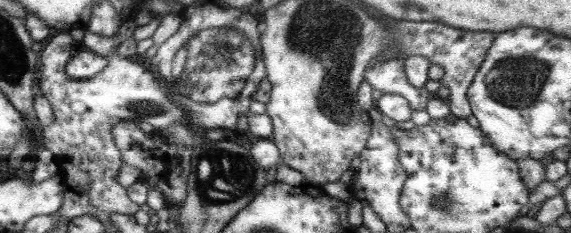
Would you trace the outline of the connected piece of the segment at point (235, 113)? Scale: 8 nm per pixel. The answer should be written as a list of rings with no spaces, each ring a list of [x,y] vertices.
[[[258,63],[258,65],[252,65],[252,71],[244,79],[244,87],[238,91],[234,99],[220,98],[214,103],[196,103],[184,95],[177,94],[175,97],[178,100],[177,104],[186,109],[188,123],[194,123],[194,125],[200,123],[200,127],[204,129],[233,130],[240,116],[248,114],[250,95],[262,79],[264,79],[264,67]]]

